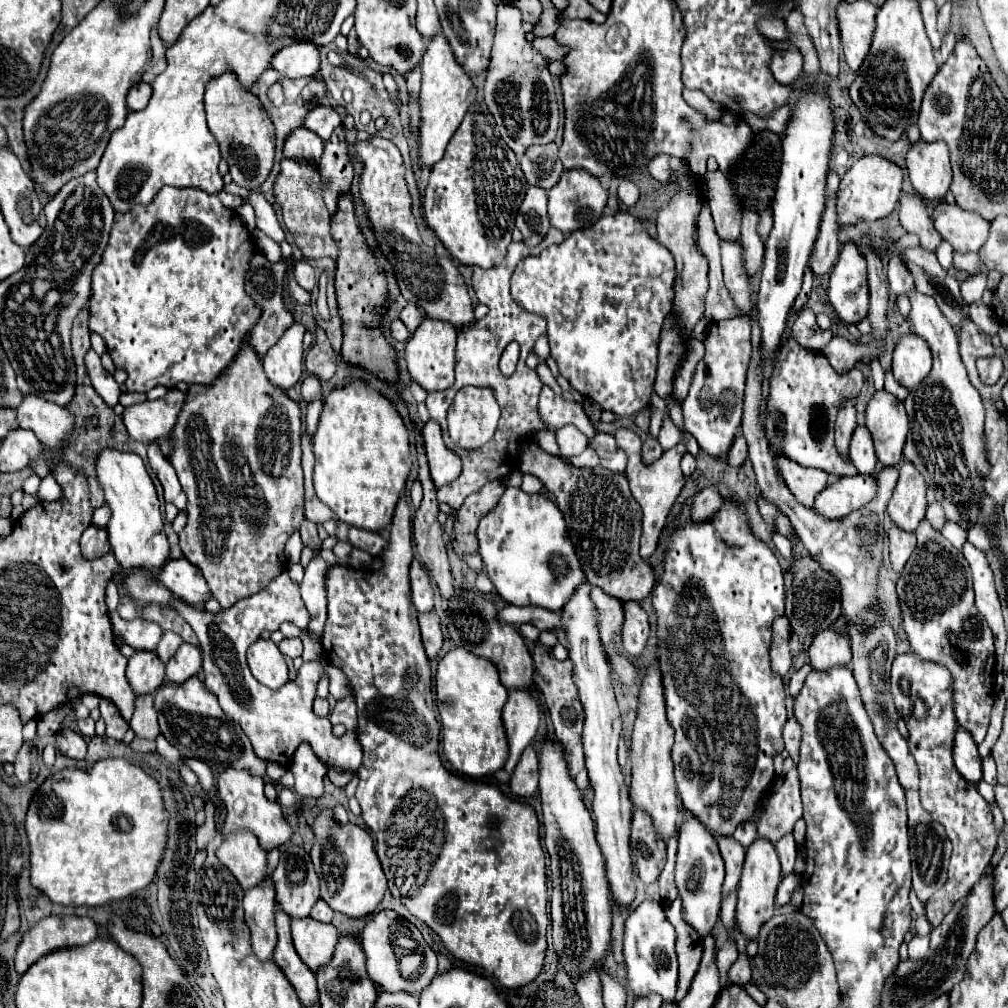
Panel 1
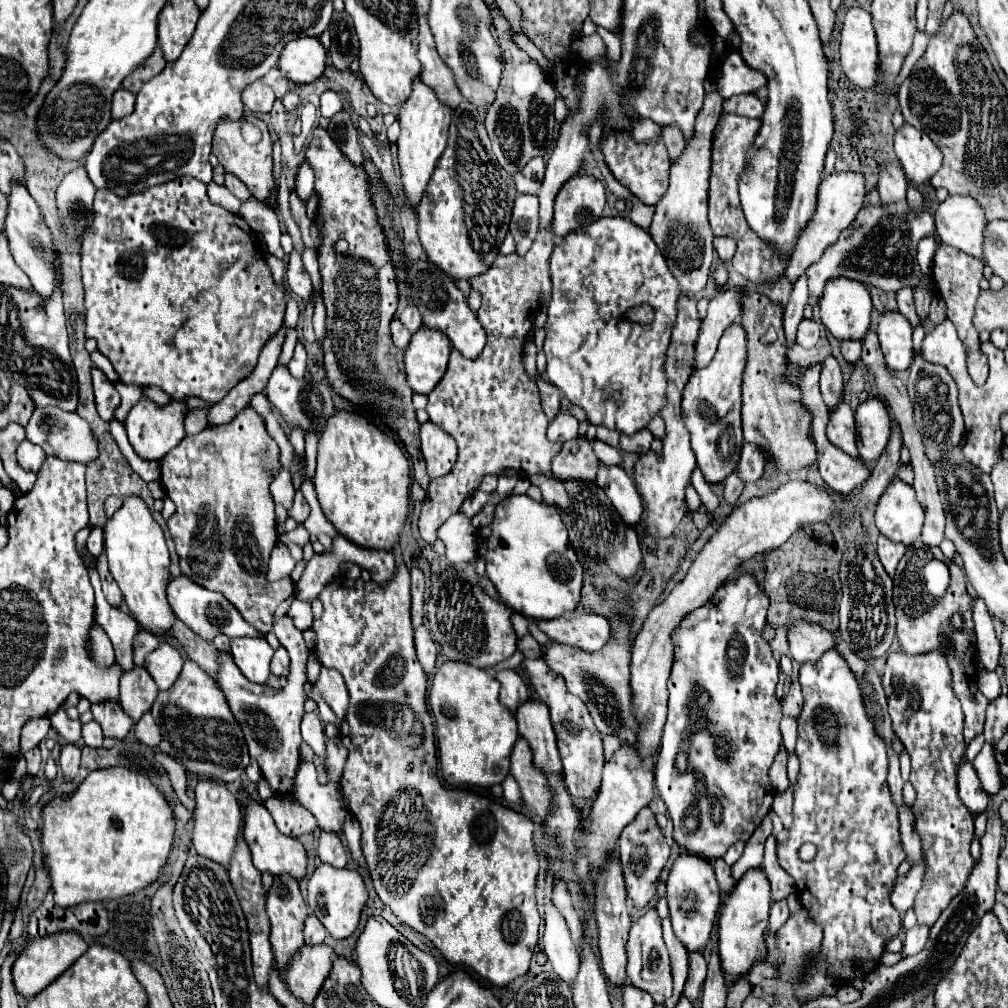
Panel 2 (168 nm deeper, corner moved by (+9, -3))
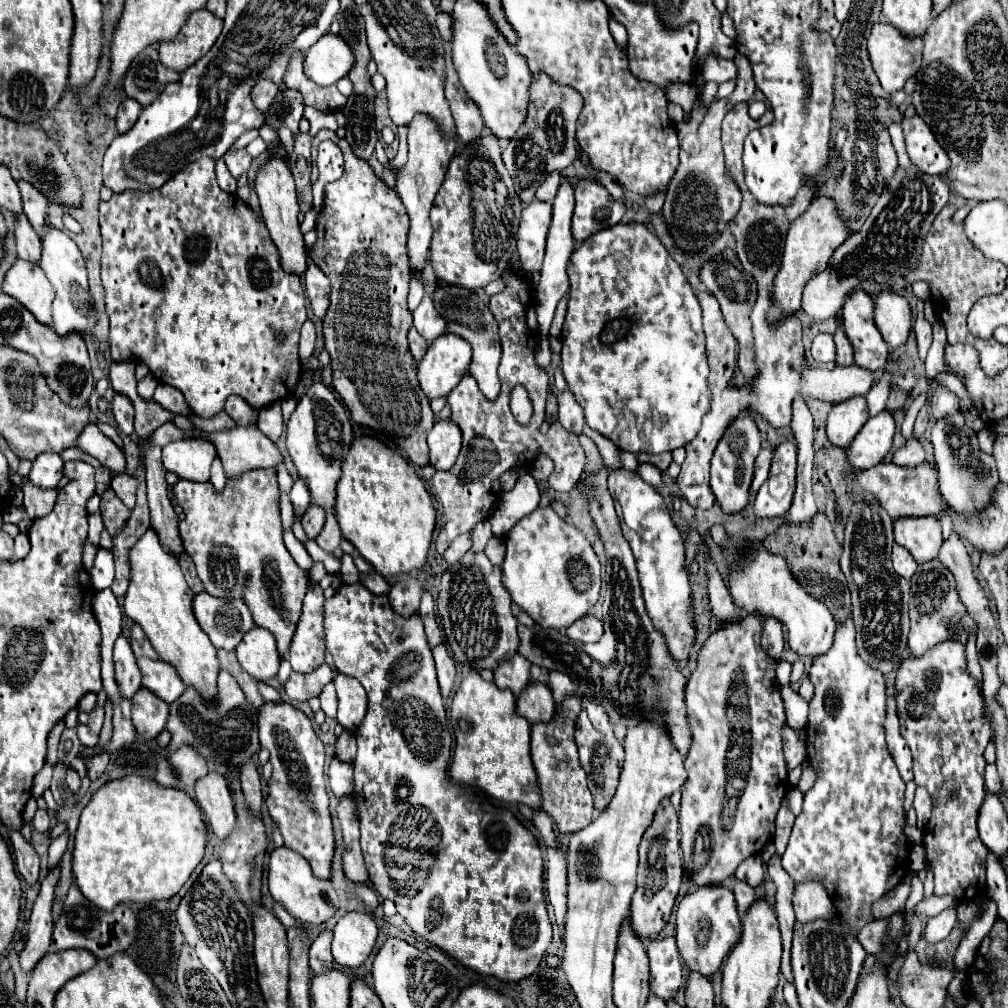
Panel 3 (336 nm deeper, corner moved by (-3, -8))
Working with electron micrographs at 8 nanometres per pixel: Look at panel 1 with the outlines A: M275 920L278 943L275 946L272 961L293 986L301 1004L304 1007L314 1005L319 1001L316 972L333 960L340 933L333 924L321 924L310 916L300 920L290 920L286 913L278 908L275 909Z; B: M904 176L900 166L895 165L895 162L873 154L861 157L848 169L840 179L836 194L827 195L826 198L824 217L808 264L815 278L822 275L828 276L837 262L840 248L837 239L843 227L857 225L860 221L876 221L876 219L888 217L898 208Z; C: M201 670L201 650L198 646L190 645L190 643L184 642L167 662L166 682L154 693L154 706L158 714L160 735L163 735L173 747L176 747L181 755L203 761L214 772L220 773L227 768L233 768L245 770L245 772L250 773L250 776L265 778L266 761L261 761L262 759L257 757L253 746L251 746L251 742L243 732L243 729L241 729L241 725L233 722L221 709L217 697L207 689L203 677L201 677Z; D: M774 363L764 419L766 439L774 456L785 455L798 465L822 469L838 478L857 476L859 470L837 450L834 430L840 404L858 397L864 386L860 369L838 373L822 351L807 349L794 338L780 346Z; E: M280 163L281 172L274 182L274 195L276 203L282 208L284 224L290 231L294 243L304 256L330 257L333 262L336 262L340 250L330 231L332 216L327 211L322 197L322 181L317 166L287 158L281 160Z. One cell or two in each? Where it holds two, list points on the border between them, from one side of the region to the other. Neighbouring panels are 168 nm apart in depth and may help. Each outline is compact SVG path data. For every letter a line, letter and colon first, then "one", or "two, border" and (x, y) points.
A: two, border (291, 920), (289, 926), (294, 950), (302, 962), (311, 971), (315, 972)
B: two, border (833, 195), (835, 200), (835, 222), (840, 229)
C: two, border (200, 675), (194, 674), (180, 683), (166, 680)
D: one
E: one

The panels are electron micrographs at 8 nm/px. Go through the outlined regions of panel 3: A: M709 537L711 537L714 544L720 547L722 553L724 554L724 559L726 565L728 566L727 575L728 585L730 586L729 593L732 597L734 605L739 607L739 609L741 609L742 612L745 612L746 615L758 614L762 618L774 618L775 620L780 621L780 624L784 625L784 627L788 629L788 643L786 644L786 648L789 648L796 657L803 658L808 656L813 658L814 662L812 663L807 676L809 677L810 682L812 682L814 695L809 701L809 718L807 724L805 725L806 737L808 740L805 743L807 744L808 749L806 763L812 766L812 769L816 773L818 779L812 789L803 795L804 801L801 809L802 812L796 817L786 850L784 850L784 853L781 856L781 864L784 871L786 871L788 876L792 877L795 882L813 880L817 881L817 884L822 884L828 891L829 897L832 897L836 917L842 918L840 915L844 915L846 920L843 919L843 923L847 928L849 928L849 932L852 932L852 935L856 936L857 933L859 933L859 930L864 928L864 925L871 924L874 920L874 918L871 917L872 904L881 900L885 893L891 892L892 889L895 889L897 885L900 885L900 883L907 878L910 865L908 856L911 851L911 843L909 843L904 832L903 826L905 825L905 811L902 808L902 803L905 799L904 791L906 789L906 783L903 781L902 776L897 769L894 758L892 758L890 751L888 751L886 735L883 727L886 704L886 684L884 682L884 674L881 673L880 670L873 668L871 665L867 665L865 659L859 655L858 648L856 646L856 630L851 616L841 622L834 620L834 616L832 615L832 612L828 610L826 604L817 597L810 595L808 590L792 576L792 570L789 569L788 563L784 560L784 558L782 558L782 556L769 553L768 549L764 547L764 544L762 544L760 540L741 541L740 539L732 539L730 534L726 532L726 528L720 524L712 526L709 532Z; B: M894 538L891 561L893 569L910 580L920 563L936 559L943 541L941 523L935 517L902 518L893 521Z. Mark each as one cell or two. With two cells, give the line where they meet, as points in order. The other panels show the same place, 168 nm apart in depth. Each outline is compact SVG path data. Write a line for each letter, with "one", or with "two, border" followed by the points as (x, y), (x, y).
A: two, border (837, 622), (833, 640), (827, 651), (812, 657)
B: two, border (896, 544), (903, 546), (918, 564)

